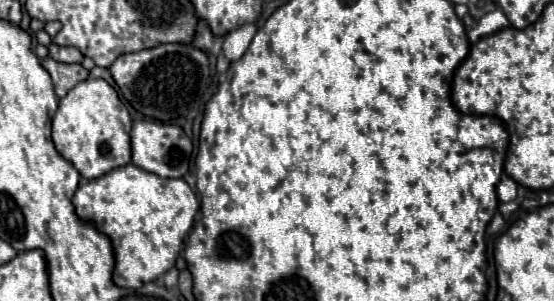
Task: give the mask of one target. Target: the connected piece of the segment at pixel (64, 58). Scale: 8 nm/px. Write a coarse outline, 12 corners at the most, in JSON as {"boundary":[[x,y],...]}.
{"boundary":[[48,45],[48,53],[60,63],[82,63],[76,47]]}

